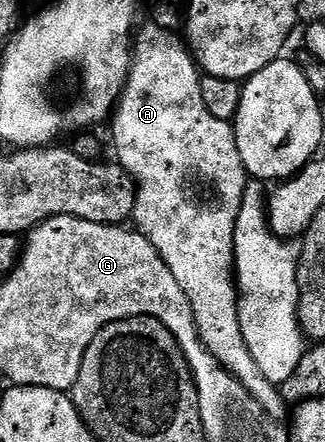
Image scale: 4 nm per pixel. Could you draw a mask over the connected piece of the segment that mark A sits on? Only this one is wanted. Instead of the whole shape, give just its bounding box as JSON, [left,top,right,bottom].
[111,25,287,419]

